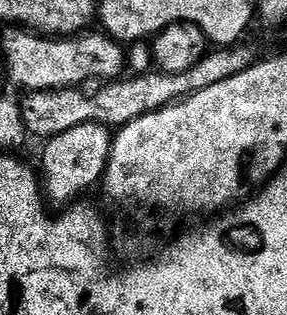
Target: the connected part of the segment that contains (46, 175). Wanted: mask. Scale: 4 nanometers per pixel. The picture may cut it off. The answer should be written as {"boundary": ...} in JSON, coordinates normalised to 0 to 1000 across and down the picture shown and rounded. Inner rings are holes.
{"boundary":[[[296,387],[272,394],[268,403],[244,406],[240,416],[216,419],[174,438],[153,460],[150,479],[150,537],[143,533],[143,568],[160,629],[202,657],[226,657],[251,648],[282,613],[300,616],[328,584],[338,587],[359,552],[369,546],[376,498],[387,489],[387,451],[394,444],[390,413],[362,390]]]}

